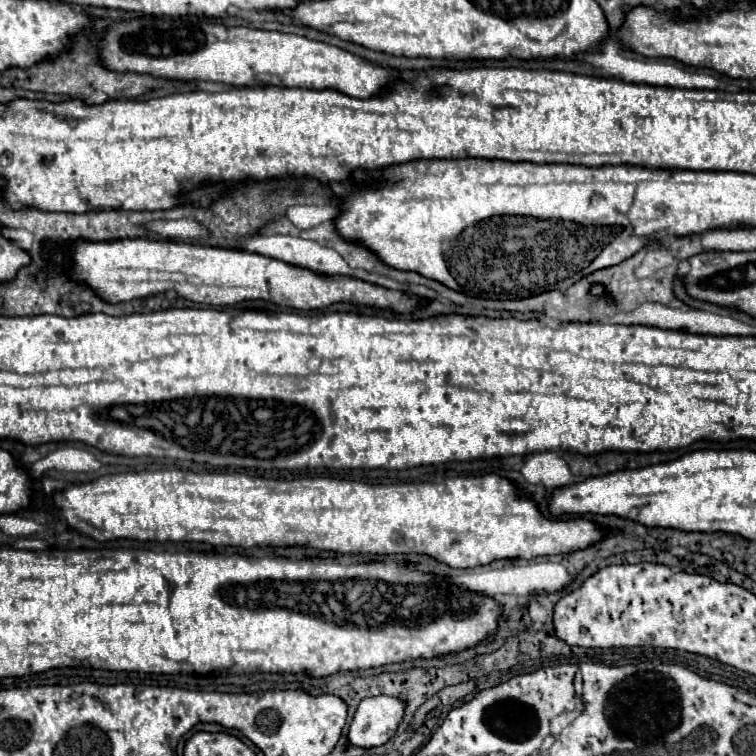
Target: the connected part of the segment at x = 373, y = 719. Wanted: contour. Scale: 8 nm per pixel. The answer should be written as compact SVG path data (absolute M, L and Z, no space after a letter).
M373 696L359 702L349 726L349 742L359 748L373 748L393 738L403 718L405 704L393 696Z

